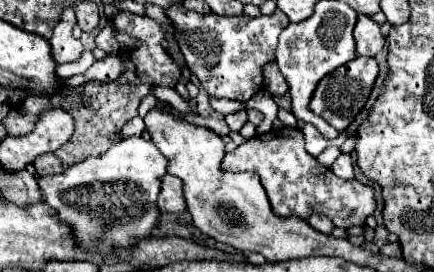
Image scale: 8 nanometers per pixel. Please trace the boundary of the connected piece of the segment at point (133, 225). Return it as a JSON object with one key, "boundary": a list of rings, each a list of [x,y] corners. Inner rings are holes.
{"boundary":[[[128,137],[114,143],[104,155],[88,157],[58,175],[46,175],[38,179],[44,201],[50,209],[56,211],[58,219],[68,223],[68,227],[76,233],[78,247],[82,251],[102,251],[108,255],[110,251],[132,247],[138,239],[152,237],[152,231],[158,227],[160,209],[158,209],[158,193],[162,187],[162,177],[166,175],[166,157],[158,151],[152,141],[144,141],[142,137]]]}

